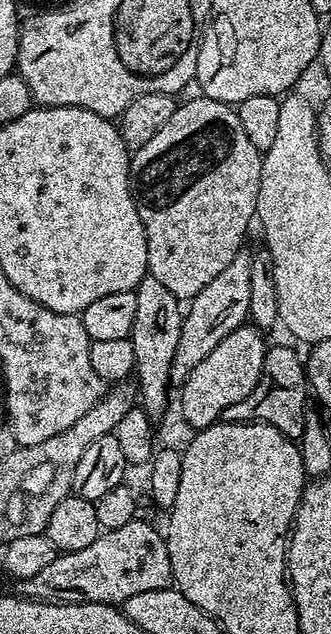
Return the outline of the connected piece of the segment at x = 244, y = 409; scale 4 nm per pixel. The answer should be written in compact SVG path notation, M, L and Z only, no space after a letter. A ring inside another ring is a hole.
M270 344L265 351L263 371L259 375L259 383L247 399L235 403L235 407L227 407L221 413L221 421L225 423L244 423L261 421L265 425L283 431L292 441L300 442L304 433L304 417L310 408L311 393L305 379L305 362L302 354L297 354L289 345Z

